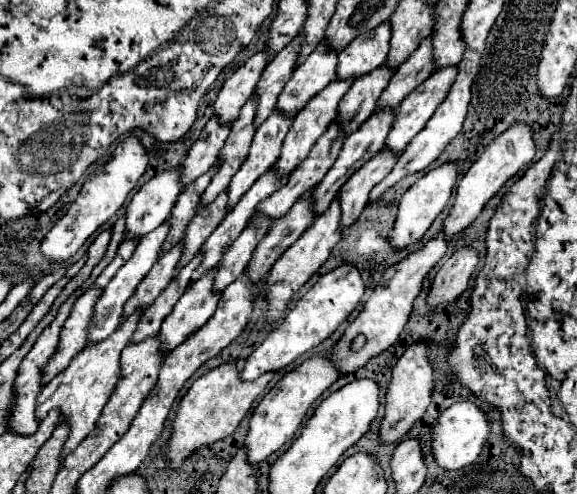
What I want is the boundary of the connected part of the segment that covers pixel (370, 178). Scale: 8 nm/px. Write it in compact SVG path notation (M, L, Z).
M381 150L369 162L365 162L341 188L341 224L343 228L351 226L353 220L361 214L363 206L369 202L369 192L379 184L395 166L399 154L393 150Z

